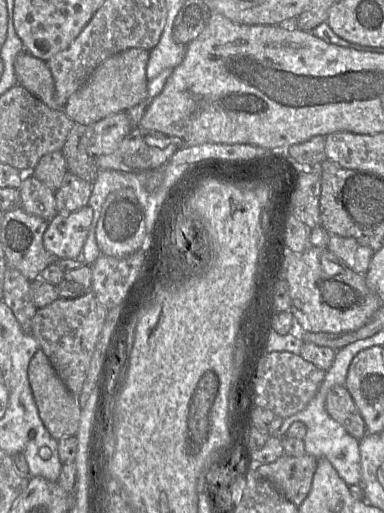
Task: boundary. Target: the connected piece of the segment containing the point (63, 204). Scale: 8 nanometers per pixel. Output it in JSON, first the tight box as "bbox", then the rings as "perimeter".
{"bbox":[55,172,92,213],"perimeter":[[[67,172],[62,185],[55,191],[58,213],[74,212],[87,206],[91,193],[92,183]]]}

